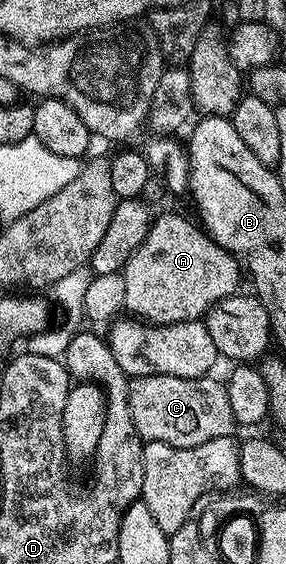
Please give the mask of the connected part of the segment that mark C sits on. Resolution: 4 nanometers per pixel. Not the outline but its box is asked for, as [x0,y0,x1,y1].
[127,375,238,447]

